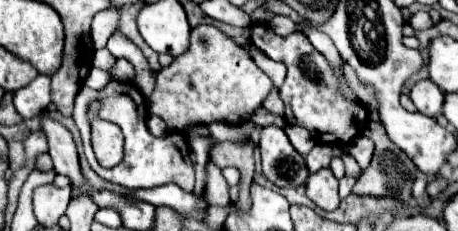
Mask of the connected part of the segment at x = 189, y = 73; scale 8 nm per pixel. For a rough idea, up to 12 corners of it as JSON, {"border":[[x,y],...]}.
{"border":[[198,25],[156,73],[148,111],[174,131],[238,125],[270,77],[236,41]]}

